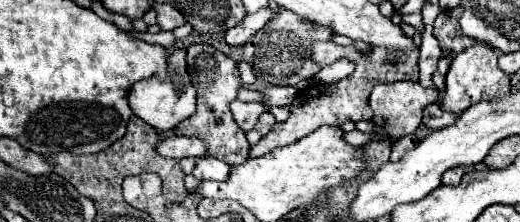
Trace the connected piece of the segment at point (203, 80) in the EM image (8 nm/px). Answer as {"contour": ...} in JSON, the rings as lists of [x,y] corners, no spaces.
{"contour":[[[200,43],[200,45],[190,45],[186,49],[186,65],[188,65],[190,79],[194,81],[196,87],[196,113],[186,121],[180,121],[174,127],[174,135],[198,137],[200,141],[204,141],[208,149],[206,157],[222,159],[228,165],[240,165],[242,161],[248,159],[250,143],[230,113],[230,103],[238,97],[238,89],[242,89],[238,63],[226,57],[224,53],[216,51],[208,43]]]}

